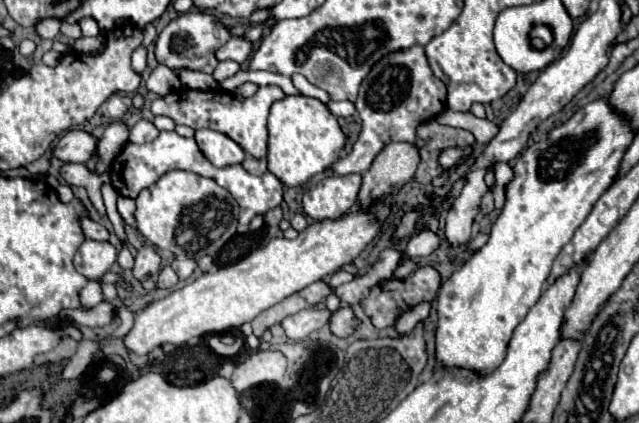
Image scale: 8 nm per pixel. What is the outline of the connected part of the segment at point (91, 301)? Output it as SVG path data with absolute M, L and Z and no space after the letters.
M88 281L86 287L80 291L80 303L82 307L94 307L102 301L102 287L98 281Z

